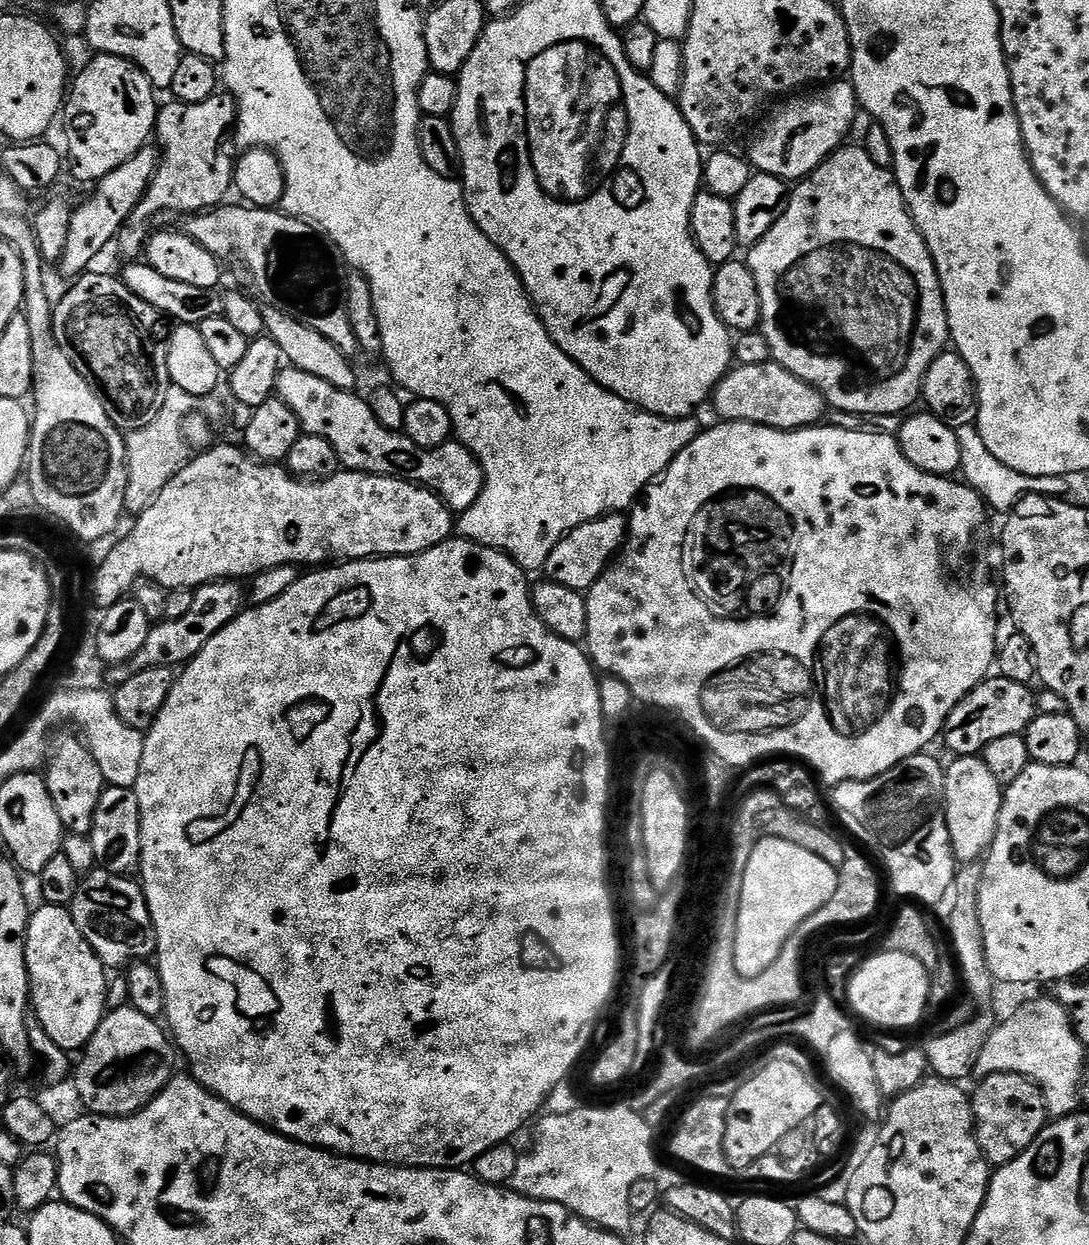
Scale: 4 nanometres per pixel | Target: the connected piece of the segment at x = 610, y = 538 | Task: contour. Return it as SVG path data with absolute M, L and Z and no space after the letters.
M609 514L586 522L565 534L562 542L558 542L554 550L550 550L550 558L542 569L543 575L570 590L587 593L588 589L594 586L594 582L598 582L598 578L606 571L620 549L624 547L627 536L628 522L623 515Z

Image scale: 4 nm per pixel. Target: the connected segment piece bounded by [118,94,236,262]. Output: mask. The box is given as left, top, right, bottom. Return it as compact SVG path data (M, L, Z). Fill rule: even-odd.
M217 94L206 98L206 102L194 102L193 104L181 104L171 102L159 109L156 113L156 126L154 140L158 145L160 165L156 168L154 178L138 206L130 214L130 218L120 229L118 245L120 252L129 261L136 262L145 255L146 245L153 233L161 231L165 226L172 226L176 219L195 216L202 212L221 207L224 200L234 188L236 166L234 156L228 153L228 144L236 127L236 101L228 94Z

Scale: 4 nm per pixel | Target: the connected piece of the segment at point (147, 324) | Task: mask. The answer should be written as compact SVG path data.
M89 270L75 281L76 284L60 301L55 301L52 309L54 338L58 346L74 362L74 370L90 382L90 386L99 390L111 405L108 413L110 422L121 432L127 434L134 430L142 430L142 426L150 426L154 418L162 410L162 402L166 402L166 394L173 387L168 369L169 329L164 329L165 321L154 306L142 302L124 284L123 279L107 276L104 272Z

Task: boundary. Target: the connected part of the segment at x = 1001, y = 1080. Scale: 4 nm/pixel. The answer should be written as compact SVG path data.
M999 1072L983 1077L976 1093L971 1093L972 1123L976 1125L976 1141L989 1165L1008 1164L1022 1150L1038 1138L1038 1134L1049 1123L1048 1107L1039 1086L1030 1078L1013 1072Z

